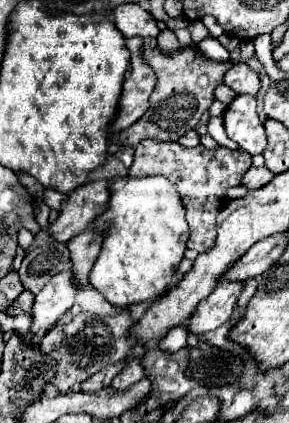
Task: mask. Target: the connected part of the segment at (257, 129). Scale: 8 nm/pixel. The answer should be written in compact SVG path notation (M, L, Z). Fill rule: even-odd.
M240 94L224 112L224 128L228 138L232 138L248 154L262 154L266 146L266 132L258 116L256 98Z

